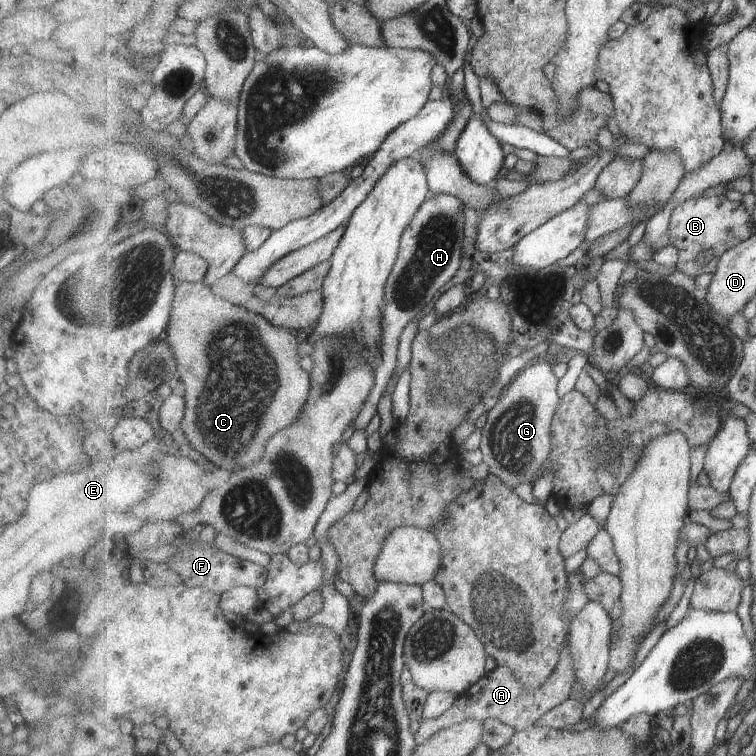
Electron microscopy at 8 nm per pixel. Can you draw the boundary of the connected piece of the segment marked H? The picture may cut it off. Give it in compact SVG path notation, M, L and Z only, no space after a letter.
M449 193L433 194L415 214L411 225L402 235L400 243L400 254L394 265L394 272L386 283L386 303L382 308L382 356L381 362L376 366L377 380L372 391L367 398L367 403L363 404L363 410L359 412L359 416L355 418L354 431L364 430L373 416L378 415L378 405L381 398L388 392L388 387L396 374L398 364L398 347L401 336L405 328L414 320L420 319L425 308L435 300L435 294L445 286L445 282L449 282L457 270L461 268L461 252L463 252L463 240L466 237L467 220L464 212L464 203L461 198Z

